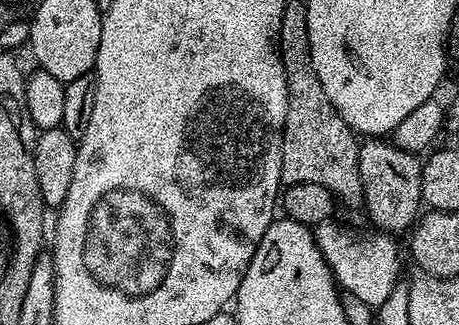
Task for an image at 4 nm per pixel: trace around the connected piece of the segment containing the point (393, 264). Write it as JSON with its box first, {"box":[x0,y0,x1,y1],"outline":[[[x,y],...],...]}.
{"box":[313,219,402,309],"outline":[[[336,219],[315,224],[313,228],[317,248],[320,249],[325,263],[329,265],[339,288],[349,295],[359,297],[360,301],[376,309],[385,303],[399,283],[402,259],[393,236],[387,232],[371,232],[354,229],[336,222]]]}

